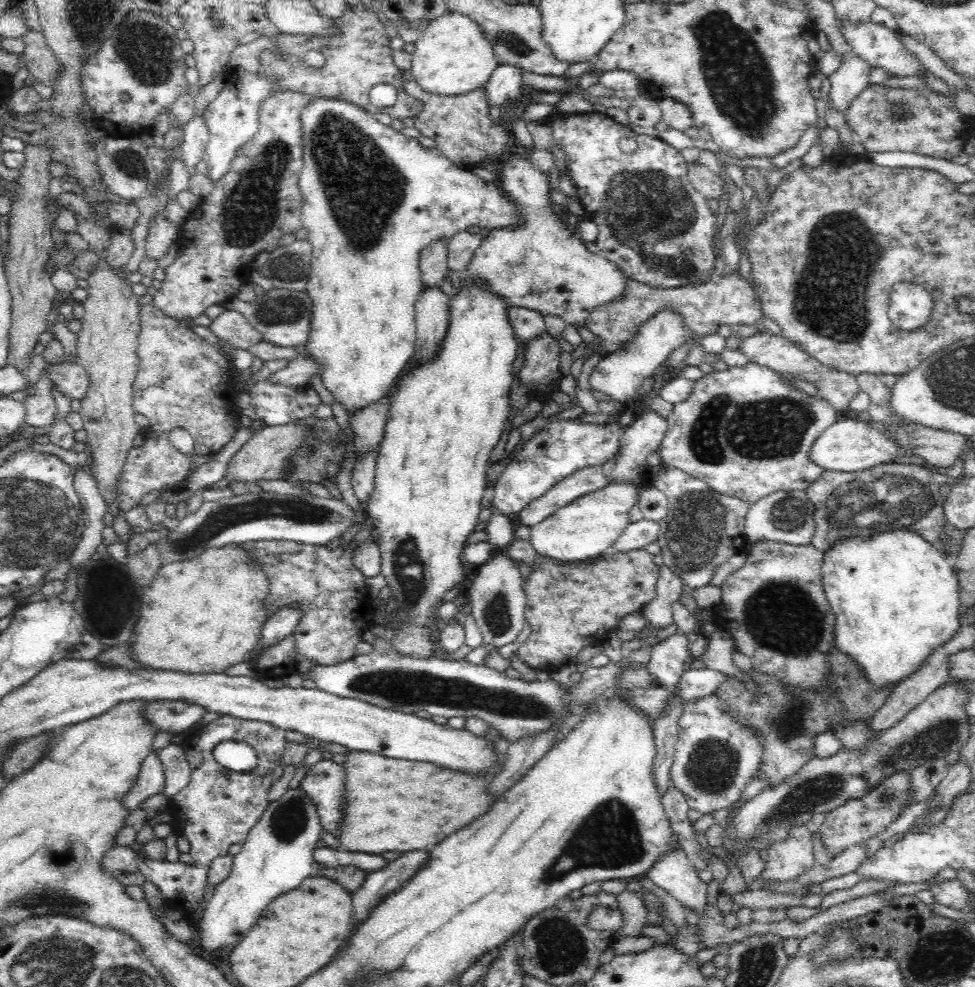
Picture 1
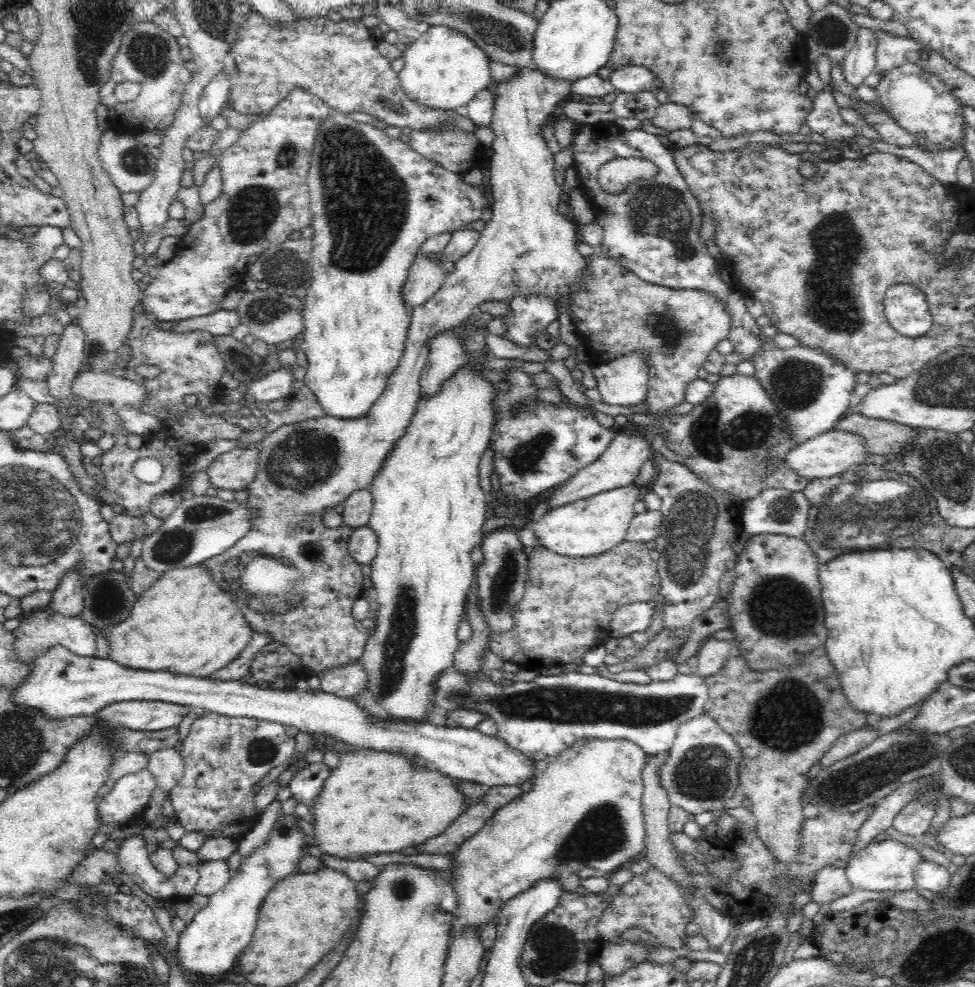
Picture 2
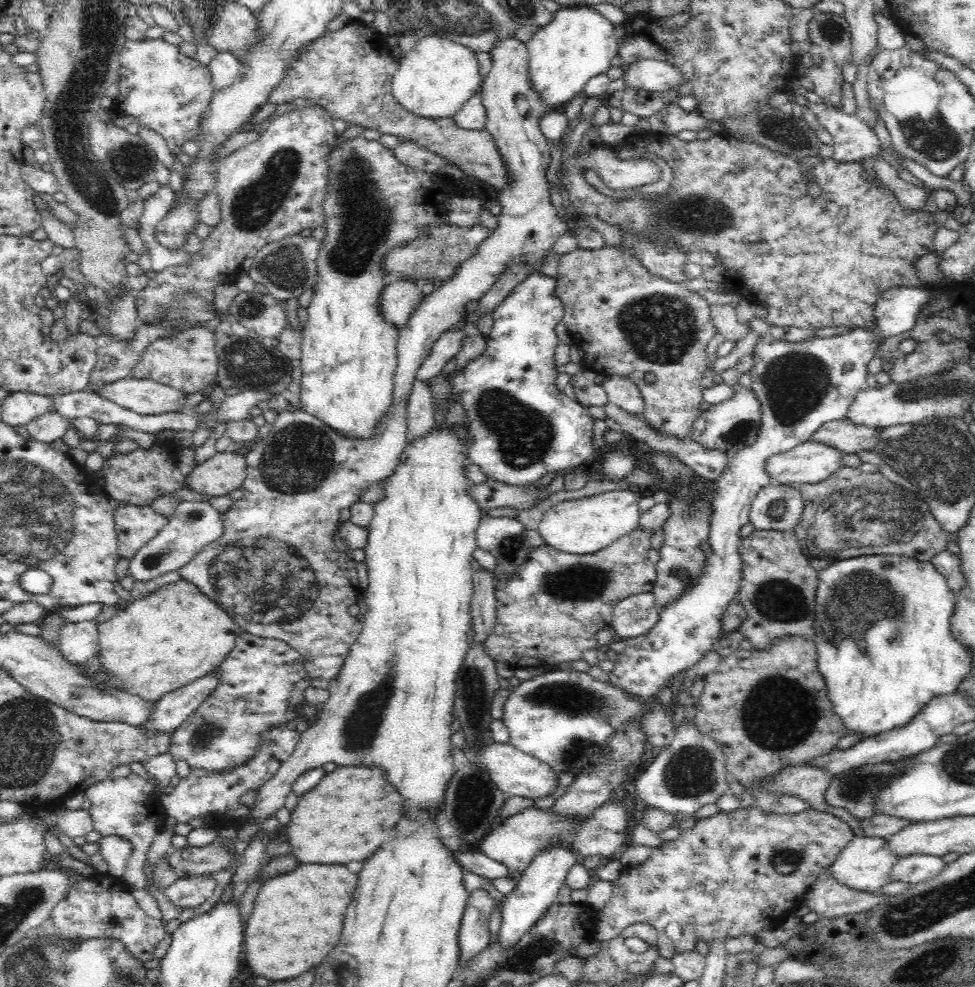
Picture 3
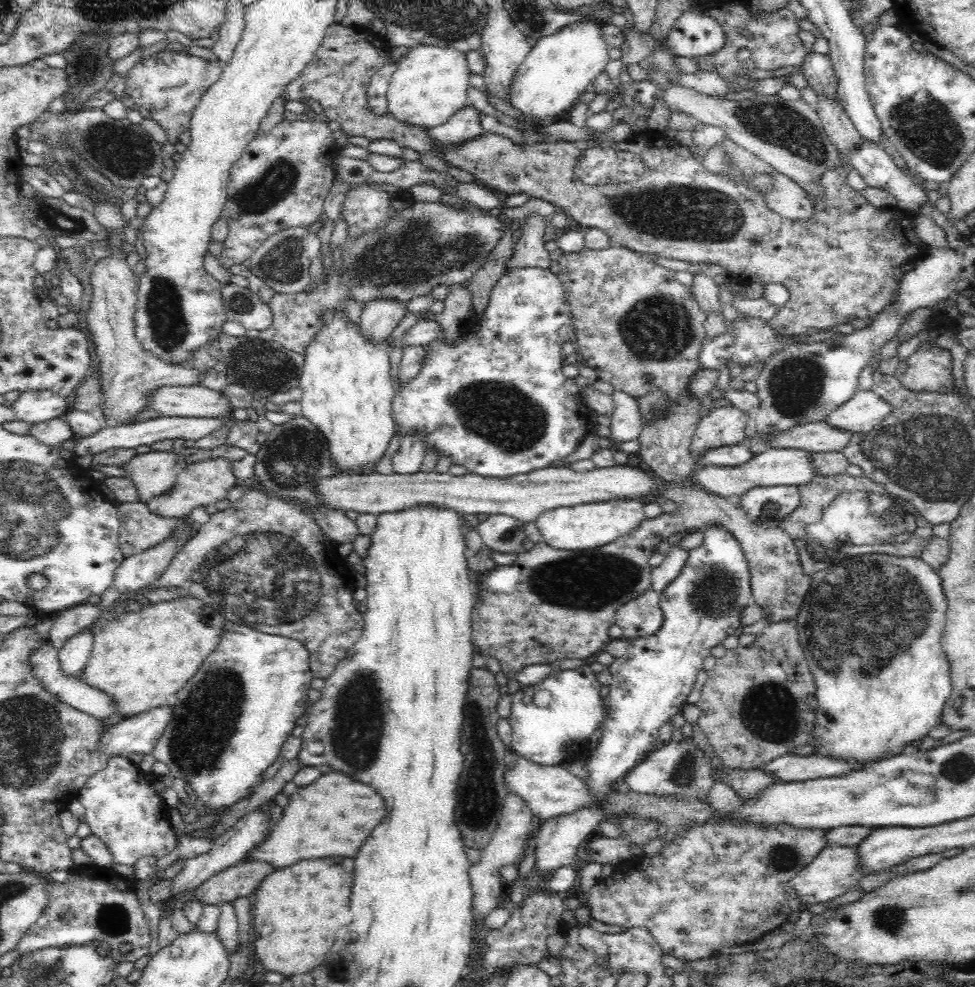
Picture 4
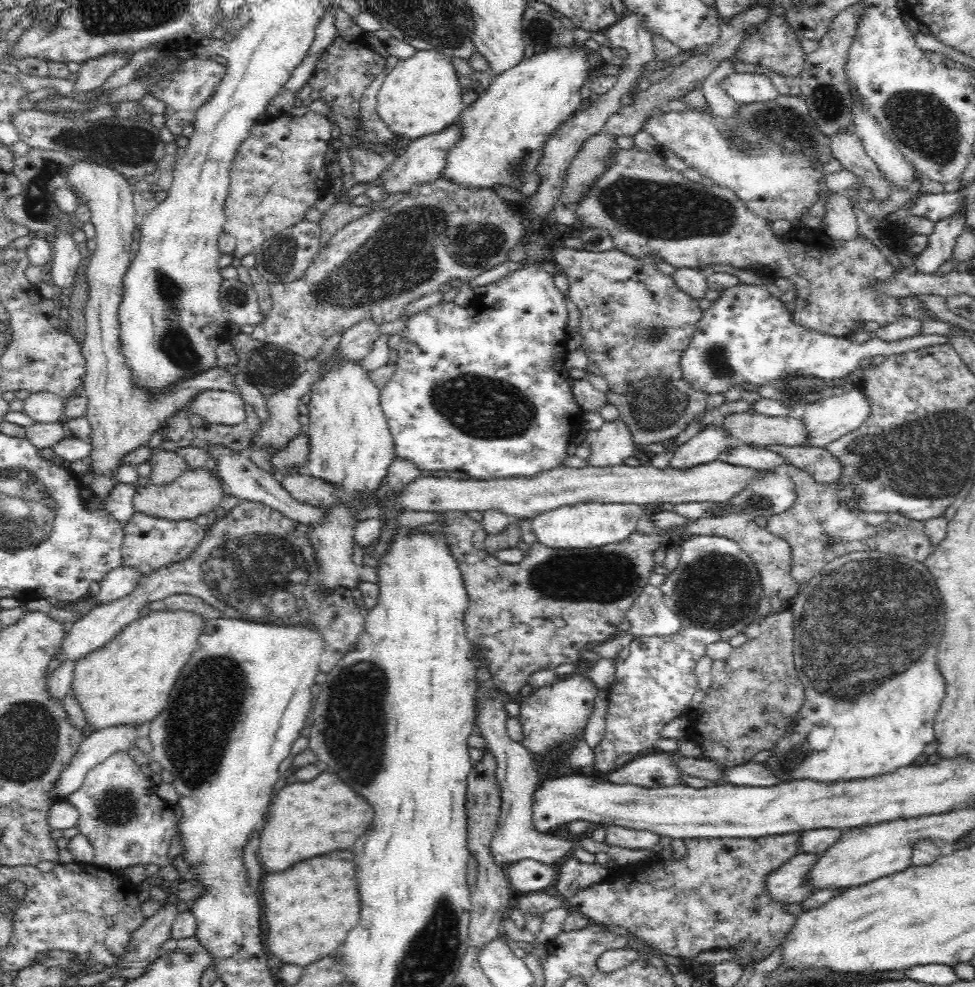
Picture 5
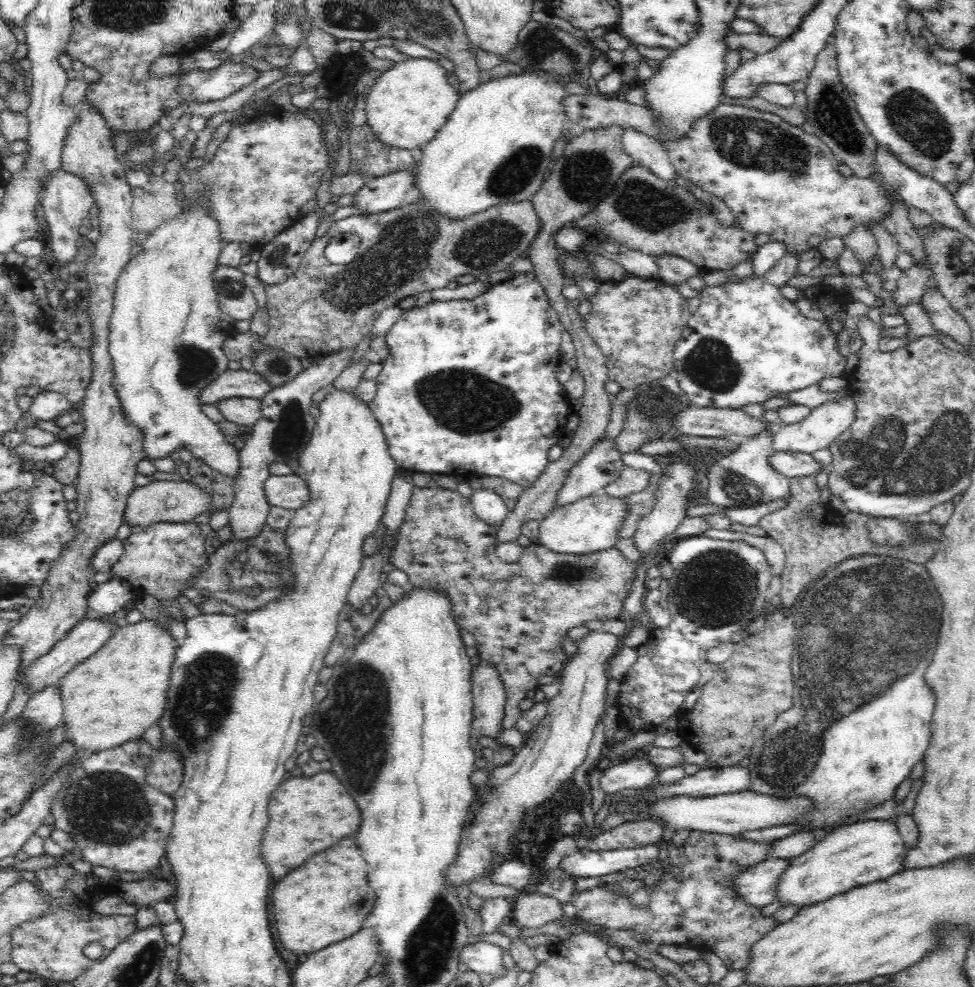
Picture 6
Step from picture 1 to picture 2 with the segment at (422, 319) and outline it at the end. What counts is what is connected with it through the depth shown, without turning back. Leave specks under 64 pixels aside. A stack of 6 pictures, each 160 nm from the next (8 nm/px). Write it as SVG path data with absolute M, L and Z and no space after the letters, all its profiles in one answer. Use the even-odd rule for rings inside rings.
M451 330L438 332L426 342L426 347L428 356L420 379L422 397L438 393L444 380L450 378L456 368L470 364Z

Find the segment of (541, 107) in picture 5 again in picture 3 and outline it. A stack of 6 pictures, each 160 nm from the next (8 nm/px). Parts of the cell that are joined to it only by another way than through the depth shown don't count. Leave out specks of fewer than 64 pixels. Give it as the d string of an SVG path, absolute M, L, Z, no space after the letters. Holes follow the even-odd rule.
M593 5L561 7L552 12L552 20L541 26L525 44L529 55L529 77L542 100L559 110L581 93L587 80L605 74L616 63L617 27Z

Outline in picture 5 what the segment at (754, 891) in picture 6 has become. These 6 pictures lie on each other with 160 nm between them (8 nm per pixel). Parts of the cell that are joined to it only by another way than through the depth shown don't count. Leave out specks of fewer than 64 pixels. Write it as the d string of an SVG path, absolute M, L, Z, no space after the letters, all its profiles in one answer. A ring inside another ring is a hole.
M798 853L793 859L768 876L768 893L784 905L804 903L818 892L810 885L810 870L816 866L820 853Z

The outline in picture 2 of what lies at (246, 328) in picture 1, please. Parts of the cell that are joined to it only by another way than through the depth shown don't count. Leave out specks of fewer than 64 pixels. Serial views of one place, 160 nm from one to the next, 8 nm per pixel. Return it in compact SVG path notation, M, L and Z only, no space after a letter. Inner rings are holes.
M220 309L206 316L197 316L188 320L178 321L178 324L172 329L174 332L202 330L212 336L230 336L240 324L241 318L237 313L237 309Z

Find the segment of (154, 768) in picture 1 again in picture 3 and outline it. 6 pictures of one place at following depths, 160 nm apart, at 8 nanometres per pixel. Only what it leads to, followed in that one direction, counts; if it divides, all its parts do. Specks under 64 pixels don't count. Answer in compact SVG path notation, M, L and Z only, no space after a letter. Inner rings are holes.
M130 773L126 777L118 777L114 780L104 779L102 782L90 785L86 789L86 799L90 802L89 813L93 820L96 832L105 836L119 836L131 842L133 851L128 857L128 868L123 877L127 890L146 915L152 919L161 920L161 912L155 898L147 890L147 881L144 875L144 858L154 836L164 827L169 813L162 807L161 799L153 792L152 784L144 777Z

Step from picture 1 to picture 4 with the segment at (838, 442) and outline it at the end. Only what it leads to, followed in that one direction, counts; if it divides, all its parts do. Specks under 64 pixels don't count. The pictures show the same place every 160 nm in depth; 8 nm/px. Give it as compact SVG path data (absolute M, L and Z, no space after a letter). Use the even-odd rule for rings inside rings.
M778 448L758 454L749 462L734 468L696 468L693 482L708 492L726 499L739 499L754 487L796 486L810 482L819 474L812 463L814 453L794 448Z

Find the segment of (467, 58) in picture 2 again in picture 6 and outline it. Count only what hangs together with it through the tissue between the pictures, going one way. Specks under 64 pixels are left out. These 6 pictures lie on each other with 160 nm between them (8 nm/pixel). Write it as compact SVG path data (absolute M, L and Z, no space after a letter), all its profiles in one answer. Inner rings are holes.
M410 58L382 73L371 86L366 97L367 121L378 140L415 153L436 136L460 97L457 88L448 81L446 69L438 61Z

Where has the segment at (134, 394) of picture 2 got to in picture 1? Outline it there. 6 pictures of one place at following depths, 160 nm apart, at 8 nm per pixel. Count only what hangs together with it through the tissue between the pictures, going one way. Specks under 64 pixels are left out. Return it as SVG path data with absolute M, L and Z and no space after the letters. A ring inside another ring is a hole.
M60 362L48 364L44 370L50 377L53 388L70 398L71 400L81 400L88 391L87 371L80 363Z

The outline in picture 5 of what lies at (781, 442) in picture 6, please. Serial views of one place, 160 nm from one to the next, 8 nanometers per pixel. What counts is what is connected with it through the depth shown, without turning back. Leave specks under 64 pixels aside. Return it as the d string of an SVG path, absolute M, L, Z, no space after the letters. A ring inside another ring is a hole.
M851 387L830 396L830 398L807 404L801 420L804 421L809 444L812 444L812 447L825 448L828 443L862 428L862 424L868 422L870 414L872 414L872 408L870 408L866 395L860 389Z

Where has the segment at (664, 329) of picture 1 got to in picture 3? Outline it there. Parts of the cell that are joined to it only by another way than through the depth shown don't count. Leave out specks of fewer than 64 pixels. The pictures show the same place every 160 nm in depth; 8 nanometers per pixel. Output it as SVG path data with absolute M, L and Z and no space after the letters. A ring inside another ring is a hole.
M605 376L601 386L607 393L607 401L616 404L622 410L636 415L643 415L644 398L638 386L625 376Z

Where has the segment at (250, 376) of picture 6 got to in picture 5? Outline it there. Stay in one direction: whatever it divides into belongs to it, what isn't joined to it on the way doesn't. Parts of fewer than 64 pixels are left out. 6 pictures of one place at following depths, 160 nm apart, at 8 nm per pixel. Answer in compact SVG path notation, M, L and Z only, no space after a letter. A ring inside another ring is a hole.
M75 161L67 172L68 185L76 187L82 196L86 198L87 205L91 212L91 222L95 228L95 241L97 249L93 252L90 262L87 264L86 274L87 283L89 284L89 299L85 308L85 331L86 336L82 341L81 351L86 363L86 376L84 376L84 388L81 390L83 394L88 396L88 412L86 418L90 422L92 428L92 444L94 450L90 454L92 460L92 474L94 480L86 487L89 495L97 496L104 500L114 488L115 482L110 479L111 470L121 466L121 459L131 452L137 446L144 443L147 444L153 433L165 426L165 421L174 415L176 410L182 411L192 400L203 390L228 390L237 393L238 390L234 383L234 373L226 371L226 369L216 366L209 367L208 370L192 376L192 378L182 378L178 383L174 383L172 387L163 390L157 390L158 395L154 395L154 390L146 390L140 387L133 380L133 372L127 365L126 357L121 351L120 342L120 323L118 318L119 302L123 297L123 280L128 267L132 262L132 254L130 254L130 244L132 244L132 236L136 229L134 221L135 210L132 188L122 175L114 172L104 165L92 163L92 161Z

